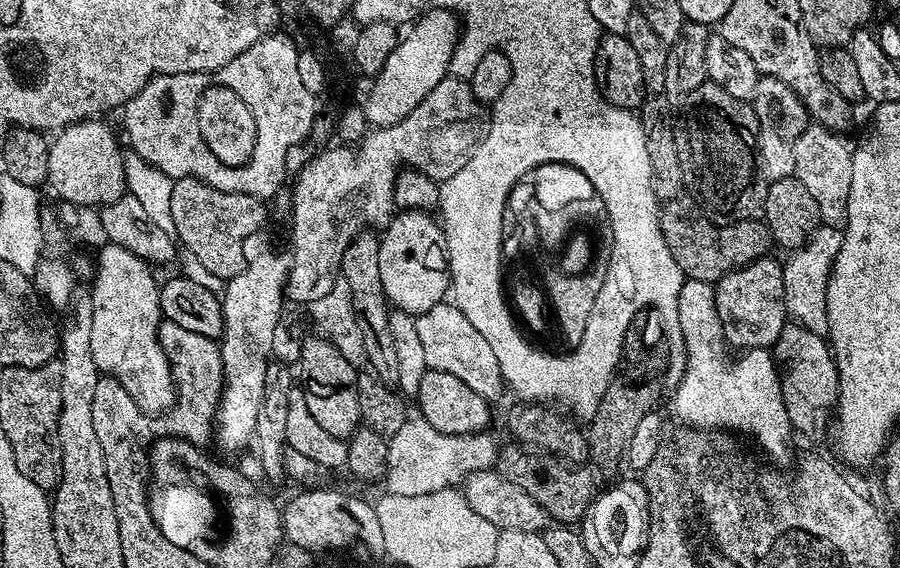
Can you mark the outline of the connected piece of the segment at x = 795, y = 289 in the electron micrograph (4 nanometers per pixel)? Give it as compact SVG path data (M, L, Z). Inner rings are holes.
M821 223L808 237L802 248L791 253L789 260L783 261L784 266L784 307L795 323L824 334L828 331L828 314L826 310L826 292L828 279L832 273L832 263L842 250L843 231L839 227Z

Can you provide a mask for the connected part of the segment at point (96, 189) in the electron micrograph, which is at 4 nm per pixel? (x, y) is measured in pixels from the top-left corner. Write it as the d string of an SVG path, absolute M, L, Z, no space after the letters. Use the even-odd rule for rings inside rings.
M100 118L82 120L78 124L69 124L55 133L49 143L50 170L46 181L65 204L74 204L81 209L99 209L105 204L118 202L126 195L124 180L125 153L120 152L116 136L104 125Z

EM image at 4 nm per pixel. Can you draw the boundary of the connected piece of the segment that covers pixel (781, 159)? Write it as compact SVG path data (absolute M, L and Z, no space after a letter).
M760 76L758 90L750 103L758 118L756 150L758 164L765 181L771 182L778 178L795 176L794 142L798 142L798 138L808 129L810 123L806 106L800 101L798 94L794 94L794 90L786 86L786 82L773 76Z

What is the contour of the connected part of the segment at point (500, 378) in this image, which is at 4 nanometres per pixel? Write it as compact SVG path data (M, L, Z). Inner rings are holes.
M441 302L430 306L430 310L416 317L418 335L422 338L422 347L426 349L426 362L429 368L442 370L446 374L454 374L458 382L466 382L474 394L482 394L489 402L496 402L506 392L504 375L498 366L498 357L494 349L470 326L470 318L456 308L455 303Z

